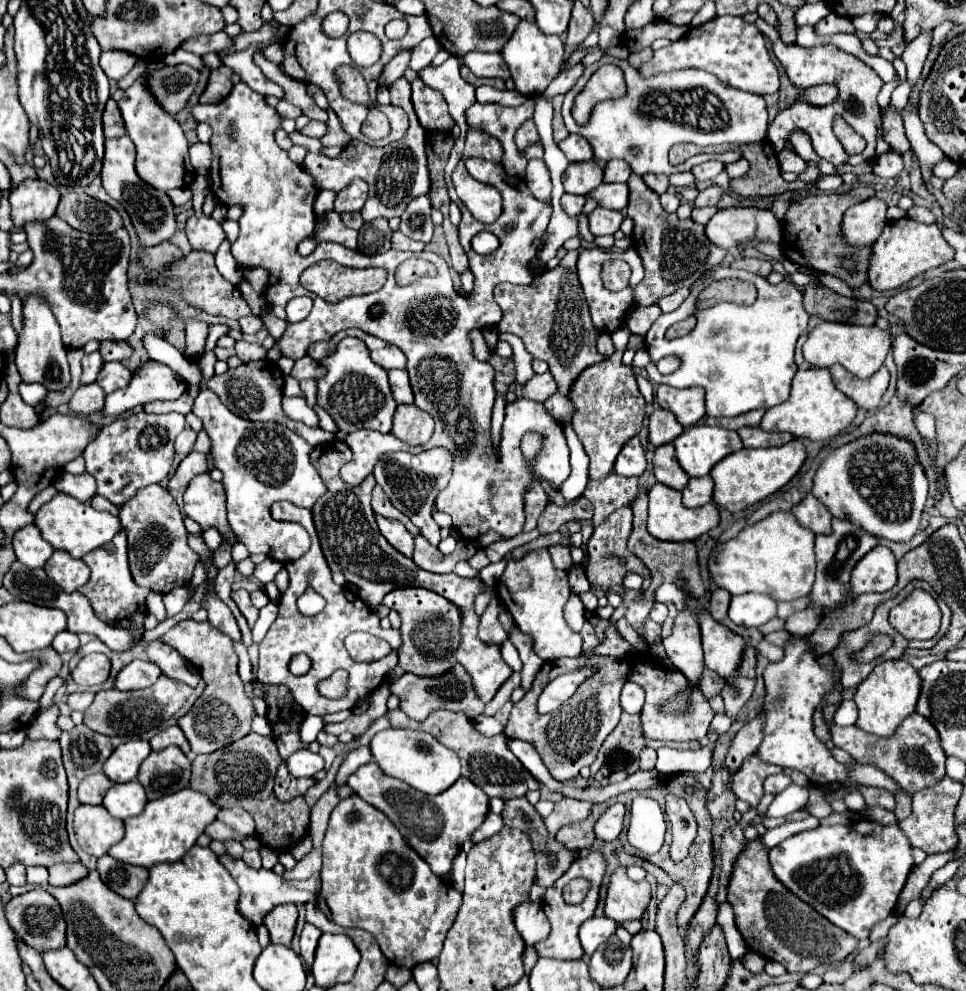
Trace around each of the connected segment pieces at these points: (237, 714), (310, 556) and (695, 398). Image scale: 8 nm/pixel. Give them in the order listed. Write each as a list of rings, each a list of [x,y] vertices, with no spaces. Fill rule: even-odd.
[[[183,620],[175,624],[161,642],[175,648],[187,662],[191,662],[203,676],[207,688],[195,702],[191,712],[179,718],[179,728],[185,732],[191,750],[195,754],[211,754],[251,732],[251,718],[255,716],[251,700],[245,696],[243,680],[237,674],[237,654],[233,652],[233,640],[209,626],[207,622]],[[219,714],[219,716],[217,716]]]
[[[275,502],[271,506],[271,514],[273,514],[275,520],[299,522],[309,532],[313,544],[311,544],[311,550],[303,558],[299,558],[295,562],[287,562],[287,566],[285,566],[289,570],[289,588],[281,594],[279,604],[277,604],[279,606],[279,616],[271,624],[265,640],[259,646],[257,680],[263,682],[263,684],[285,684],[285,686],[289,686],[289,690],[293,692],[293,698],[303,706],[303,710],[307,714],[325,716],[329,712],[339,712],[339,710],[345,710],[345,708],[353,708],[357,700],[369,696],[383,682],[383,678],[389,674],[389,670],[393,670],[397,666],[397,652],[401,648],[401,630],[395,630],[395,628],[383,630],[379,626],[379,618],[375,616],[371,606],[367,606],[357,594],[351,594],[345,586],[337,586],[333,582],[331,570],[329,570],[329,566],[325,562],[325,556],[321,552],[321,546],[319,546],[319,538],[317,538],[315,526],[313,526],[313,518],[311,518],[311,510],[293,506],[291,502]],[[309,572],[313,572],[311,580],[307,578]],[[307,588],[313,588],[327,602],[325,610],[315,614],[315,616],[305,616],[297,608],[297,598]],[[357,630],[371,632],[373,636],[377,636],[381,640],[387,640],[389,644],[393,644],[393,650],[385,658],[381,658],[377,662],[369,662],[369,664],[351,660],[347,650],[341,650],[341,642],[345,640],[347,634],[357,632]],[[301,652],[311,658],[313,666],[311,666],[311,672],[307,672],[305,676],[293,676],[289,671],[288,664],[293,656],[301,654]],[[339,668],[349,672],[347,694],[341,696],[341,698],[335,698],[335,700],[327,700],[317,692],[317,682],[323,680],[323,678],[329,678]]]
[[[661,384],[657,388],[655,400],[661,408],[673,412],[677,416],[677,422],[685,428],[697,424],[705,416],[705,390],[701,388],[673,388]]]

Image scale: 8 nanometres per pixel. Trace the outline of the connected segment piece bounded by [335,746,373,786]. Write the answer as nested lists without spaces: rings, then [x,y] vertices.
[[[361,746],[361,748],[357,748],[357,750],[353,750],[353,752],[349,752],[349,756],[345,756],[345,760],[343,760],[343,764],[341,764],[341,768],[339,768],[339,772],[337,772],[337,778],[335,778],[335,784],[345,784],[347,782],[347,778],[359,768],[359,766],[363,766],[363,764],[369,764],[373,760],[373,754],[371,754],[371,750],[369,750],[369,746]]]

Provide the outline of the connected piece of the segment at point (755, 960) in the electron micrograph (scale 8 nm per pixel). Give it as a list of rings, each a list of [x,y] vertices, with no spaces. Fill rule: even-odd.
[[[748,950],[744,957],[743,962],[745,968],[751,972],[751,974],[761,974],[765,970],[765,963],[767,959],[763,958],[760,954],[753,952],[753,950]]]

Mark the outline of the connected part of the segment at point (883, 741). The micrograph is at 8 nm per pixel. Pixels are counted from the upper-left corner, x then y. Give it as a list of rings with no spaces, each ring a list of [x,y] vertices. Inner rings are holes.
[[[917,712],[905,718],[905,722],[897,728],[897,734],[893,734],[893,738],[877,738],[873,734],[857,730],[855,726],[841,728],[833,722],[829,722],[829,732],[833,744],[845,750],[857,764],[873,764],[881,768],[885,774],[895,778],[907,794],[933,786],[945,776],[945,754],[941,752],[937,730],[933,730],[931,722],[927,718],[921,718],[921,714]]]

